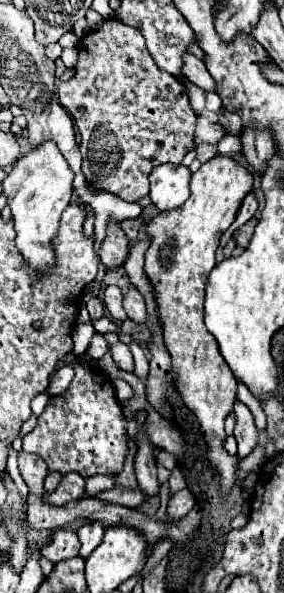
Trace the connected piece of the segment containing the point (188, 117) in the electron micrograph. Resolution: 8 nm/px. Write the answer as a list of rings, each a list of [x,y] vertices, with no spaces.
[[[106,20],[100,30],[90,32],[78,44],[80,60],[74,66],[76,74],[58,86],[58,102],[72,116],[80,134],[82,174],[88,186],[96,192],[110,192],[126,202],[138,202],[148,194],[148,172],[160,164],[182,164],[182,158],[194,148],[192,132],[196,114],[188,102],[184,84],[160,72],[152,60],[144,36],[136,28],[120,20]]]

